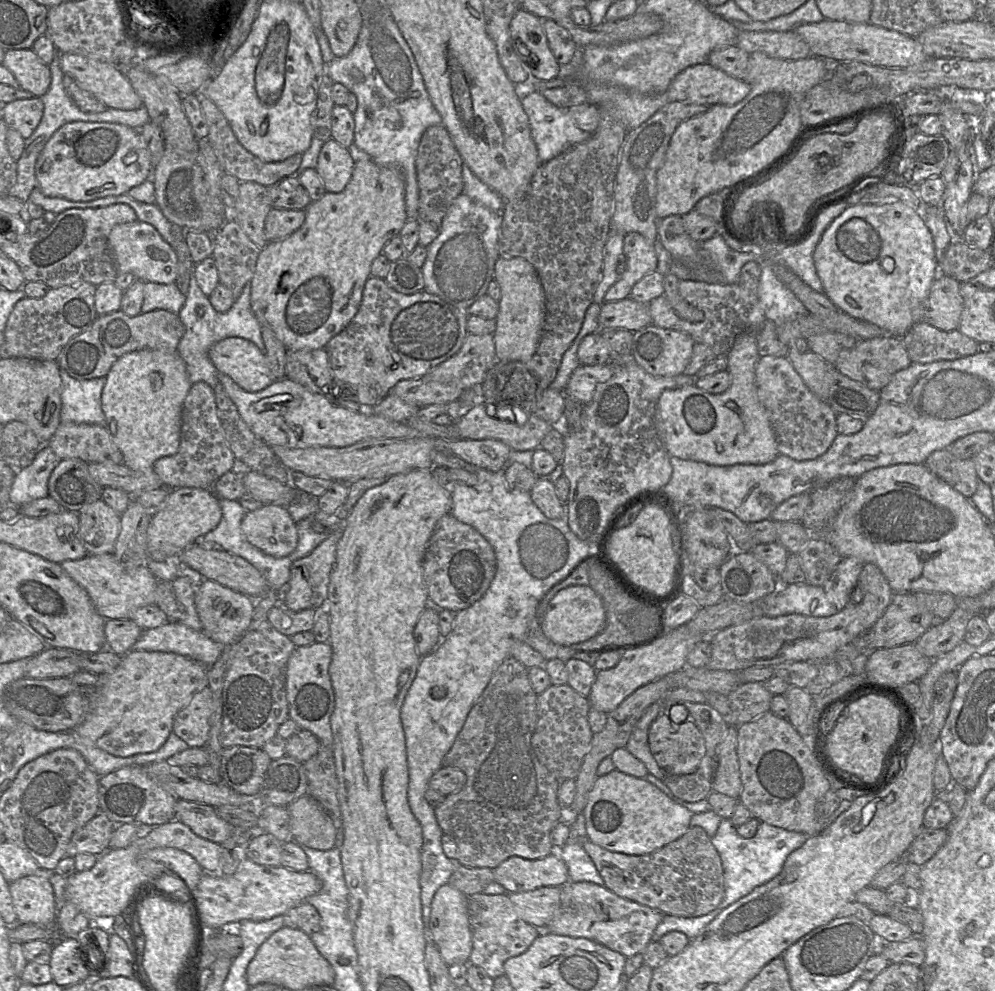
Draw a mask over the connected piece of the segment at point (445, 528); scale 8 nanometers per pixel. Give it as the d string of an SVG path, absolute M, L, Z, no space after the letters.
M445 514L434 526L428 541L423 562L423 579L428 591L429 602L437 609L459 612L478 601L488 590L497 570L497 561L491 544L473 527Z

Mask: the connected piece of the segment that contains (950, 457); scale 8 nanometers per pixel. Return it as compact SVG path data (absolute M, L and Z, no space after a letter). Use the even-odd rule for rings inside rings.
M943 449L933 452L924 465L965 498L970 499L975 494L979 477L973 459L959 459L949 449Z

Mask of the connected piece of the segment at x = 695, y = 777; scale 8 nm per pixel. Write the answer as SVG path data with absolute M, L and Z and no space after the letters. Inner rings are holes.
M661 699L652 704L635 725L625 748L642 761L648 772L661 780L678 798L687 802L707 799L713 791L712 781L716 768L717 746L725 737L729 724L725 718L708 703L689 701L665 701ZM679 704L687 710L683 722L676 723L670 718L672 705Z

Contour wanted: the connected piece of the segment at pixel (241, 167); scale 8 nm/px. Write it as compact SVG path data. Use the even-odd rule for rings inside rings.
M197 96L200 100L201 109L208 125L208 135L206 140L210 144L213 152L224 171L236 177L240 182L256 182L265 187L270 187L280 180L297 175L303 159L303 154L295 154L283 161L264 162L247 151L237 140L231 126L221 110L208 98Z

